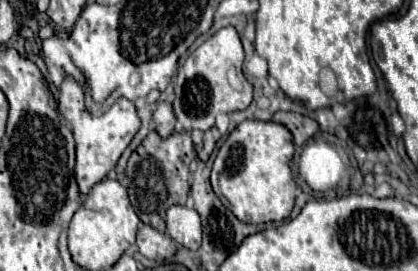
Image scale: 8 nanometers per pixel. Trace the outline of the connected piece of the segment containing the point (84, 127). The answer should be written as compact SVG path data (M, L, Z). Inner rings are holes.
M64 76L58 92L58 104L62 116L70 122L74 138L76 138L76 182L80 188L80 194L88 194L94 184L106 178L106 174L116 166L118 158L134 138L134 134L140 128L140 118L136 114L134 102L128 98L118 98L102 116L92 116L84 102L84 86L72 78Z

